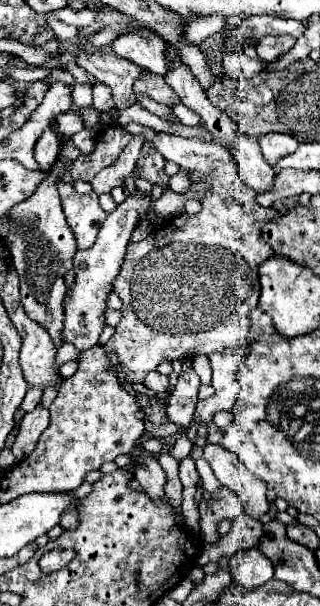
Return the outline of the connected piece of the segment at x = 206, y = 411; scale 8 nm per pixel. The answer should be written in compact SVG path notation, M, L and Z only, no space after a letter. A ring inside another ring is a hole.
M227 350L227 352L215 352L209 356L211 368L213 368L213 382L211 386L215 388L215 394L207 400L197 402L197 410L193 420L209 424L213 420L213 414L221 410L231 410L235 400L239 398L239 380L237 380L237 370L239 370L239 360L249 352L245 350Z

